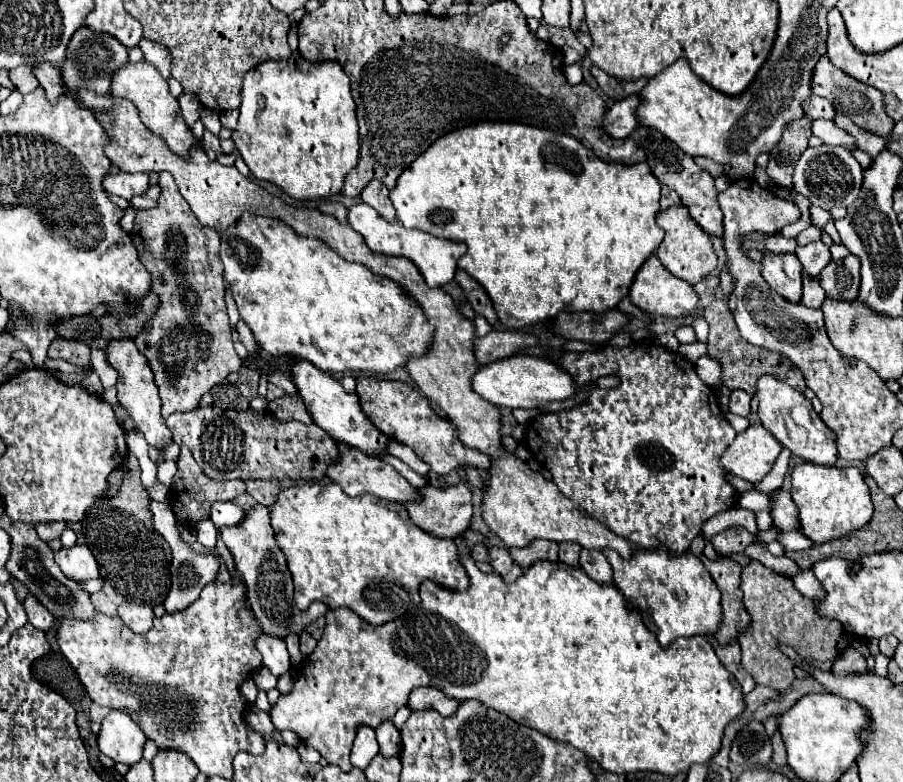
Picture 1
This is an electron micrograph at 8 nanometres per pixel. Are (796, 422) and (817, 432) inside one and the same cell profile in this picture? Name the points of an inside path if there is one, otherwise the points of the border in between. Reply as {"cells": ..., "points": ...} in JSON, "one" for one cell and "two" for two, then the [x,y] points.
{"cells":"one","points":[[807,425]]}

